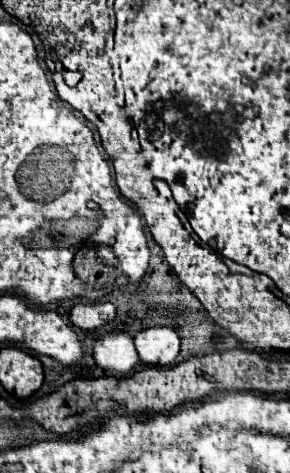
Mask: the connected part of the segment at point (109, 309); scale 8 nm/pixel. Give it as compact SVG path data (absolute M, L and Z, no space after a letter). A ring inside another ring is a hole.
M76 303L70 311L70 321L72 325L84 329L84 331L94 331L104 327L116 317L116 309L112 303Z

